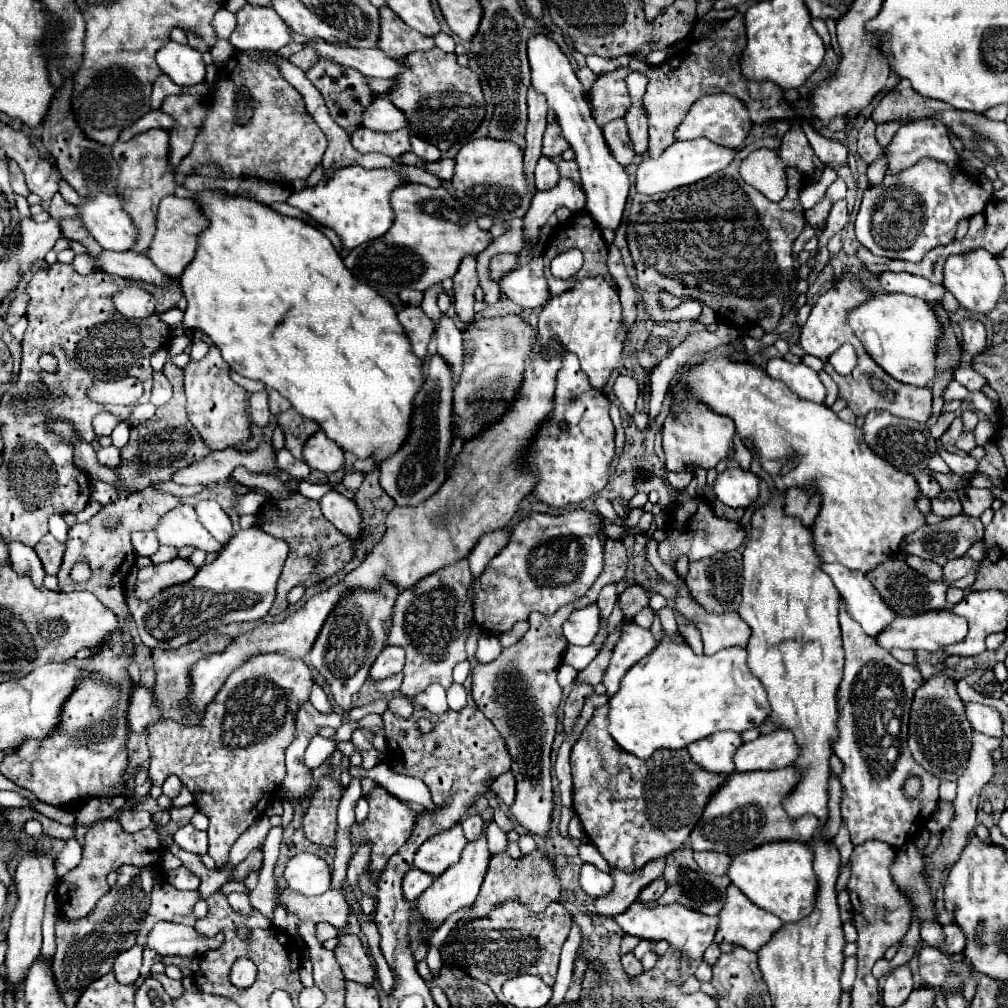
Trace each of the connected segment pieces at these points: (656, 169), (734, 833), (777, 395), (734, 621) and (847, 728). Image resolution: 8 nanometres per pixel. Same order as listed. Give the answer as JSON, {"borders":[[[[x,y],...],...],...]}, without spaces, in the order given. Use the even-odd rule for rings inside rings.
{"borders":[[[[698,138],[690,142],[674,142],[660,158],[648,158],[638,166],[636,174],[636,190],[640,194],[654,194],[654,192],[668,192],[686,184],[694,184],[698,180],[724,170],[736,156],[736,150],[710,142],[708,138]]],[[[790,766],[770,772],[734,772],[728,782],[710,798],[702,820],[690,834],[690,846],[696,852],[712,850],[730,856],[742,850],[752,850],[768,842],[808,842],[818,830],[818,818],[806,814],[804,818],[790,818],[782,808],[782,800],[796,788],[800,770]]],[[[710,358],[704,360],[702,364],[688,368],[682,374],[680,382],[672,388],[670,396],[676,400],[696,398],[700,402],[706,402],[718,414],[732,418],[736,424],[736,432],[740,434],[744,444],[754,446],[756,452],[760,454],[762,468],[772,476],[776,488],[788,490],[790,486],[806,486],[810,482],[816,482],[818,490],[822,492],[822,508],[812,526],[812,532],[816,548],[824,562],[838,562],[850,570],[860,570],[866,574],[874,570],[874,566],[886,562],[886,558],[894,558],[900,552],[902,540],[926,524],[924,514],[916,506],[920,498],[920,488],[914,476],[900,472],[886,460],[878,458],[866,446],[862,428],[840,420],[824,404],[814,404],[810,400],[798,398],[798,394],[784,386],[784,382],[772,380],[762,368],[750,362],[736,364],[730,362],[728,358]],[[790,458],[798,458],[800,464],[796,464],[782,476],[780,470],[786,466]]],[[[680,584],[676,588],[676,610],[690,622],[696,624],[696,628],[702,634],[704,654],[714,654],[722,648],[730,646],[746,646],[750,638],[750,626],[738,616],[738,612],[722,612],[712,614],[706,612],[688,592],[686,584]]],[[[840,600],[840,626],[846,650],[844,678],[836,692],[838,702],[838,740],[832,742],[834,754],[842,760],[842,820],[854,846],[866,840],[882,840],[892,848],[908,844],[926,828],[930,814],[938,804],[940,780],[922,770],[908,750],[908,720],[914,690],[922,684],[920,672],[898,662],[888,650],[878,646],[876,638],[862,632],[858,622],[846,612]],[[908,776],[918,776],[922,790],[916,798],[904,794]]]]}

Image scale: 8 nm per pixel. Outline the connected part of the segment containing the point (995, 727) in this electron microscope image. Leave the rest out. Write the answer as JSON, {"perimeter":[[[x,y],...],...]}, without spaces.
{"perimeter":[[[970,702],[970,704],[966,704],[966,716],[974,730],[984,732],[988,736],[996,736],[996,738],[1004,736],[1004,730],[1002,730],[1004,720],[996,708]]]}

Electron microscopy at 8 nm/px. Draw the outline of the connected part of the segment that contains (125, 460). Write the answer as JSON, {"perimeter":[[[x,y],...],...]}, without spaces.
{"perimeter":[[[170,360],[166,362],[164,368],[166,368],[164,374],[174,388],[174,396],[170,398],[170,402],[166,402],[164,406],[160,406],[156,410],[152,420],[142,424],[144,436],[130,436],[128,444],[122,448],[122,464],[116,468],[118,474],[122,476],[122,484],[132,492],[140,492],[160,480],[170,480],[170,476],[176,470],[186,468],[186,466],[202,460],[206,454],[210,454],[210,450],[206,450],[206,444],[202,442],[202,438],[198,438],[198,432],[194,430],[192,422],[188,420],[188,414],[184,408],[186,394],[184,394],[182,368],[174,368]]]}

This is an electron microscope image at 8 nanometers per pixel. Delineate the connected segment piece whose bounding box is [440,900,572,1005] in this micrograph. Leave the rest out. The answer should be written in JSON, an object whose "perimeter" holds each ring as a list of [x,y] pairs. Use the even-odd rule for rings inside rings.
{"perimeter":[[[506,900],[490,914],[462,924],[456,934],[448,936],[440,948],[442,962],[446,966],[458,966],[468,976],[488,984],[505,1005],[501,997],[503,982],[514,978],[516,974],[524,974],[526,964],[536,964],[536,976],[542,980],[552,980],[554,986],[560,960],[560,944],[548,944],[544,948],[544,940],[566,940],[570,934],[570,924],[570,912],[558,902],[550,904],[544,912],[532,912],[516,900]]]}

